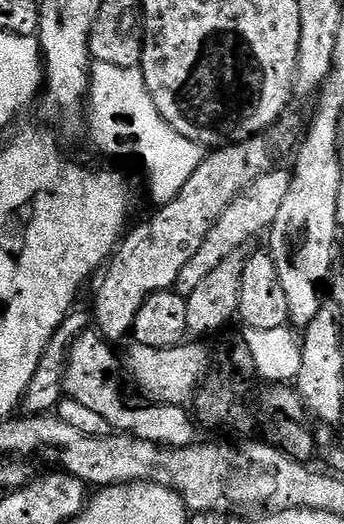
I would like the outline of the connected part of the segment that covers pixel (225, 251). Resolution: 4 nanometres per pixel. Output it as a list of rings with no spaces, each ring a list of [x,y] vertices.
[[[272,168],[269,172],[257,176],[257,180],[253,180],[253,184],[249,184],[249,188],[245,188],[241,196],[237,196],[237,200],[233,200],[233,204],[229,204],[229,208],[221,212],[221,220],[217,220],[217,224],[213,224],[213,232],[205,236],[205,244],[201,244],[201,248],[197,248],[195,255],[189,259],[189,264],[181,268],[181,276],[177,276],[173,287],[175,293],[184,296],[191,294],[193,288],[197,288],[197,284],[201,284],[201,280],[205,280],[205,276],[209,276],[209,272],[213,272],[213,268],[221,264],[221,260],[228,258],[235,250],[250,247],[250,242],[258,234],[266,235],[273,220],[277,220],[277,211],[285,201],[290,183],[291,170],[287,168]]]

